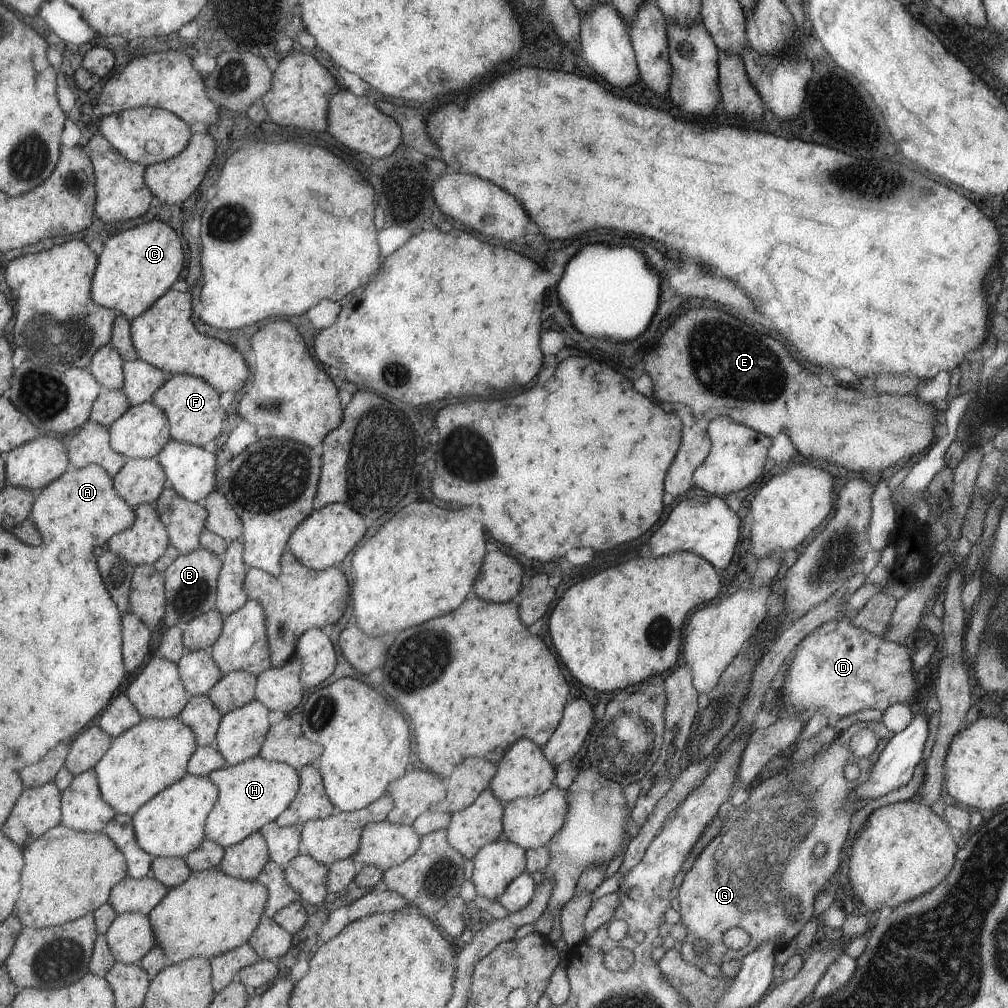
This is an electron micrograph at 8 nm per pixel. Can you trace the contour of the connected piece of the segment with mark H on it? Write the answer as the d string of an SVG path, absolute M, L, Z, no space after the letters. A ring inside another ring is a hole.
M258 754L235 765L211 771L207 778L218 790L217 800L204 822L204 838L223 848L274 821L290 804L298 789L298 771L285 763L262 759Z

